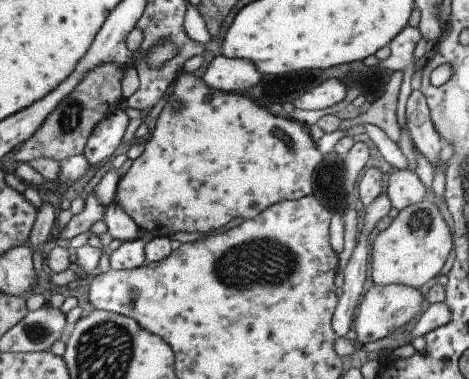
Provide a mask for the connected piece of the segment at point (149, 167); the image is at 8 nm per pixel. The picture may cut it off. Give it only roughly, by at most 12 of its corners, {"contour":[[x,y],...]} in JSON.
{"contour":[[181,71],[113,202],[153,236],[311,194],[306,125]]}

